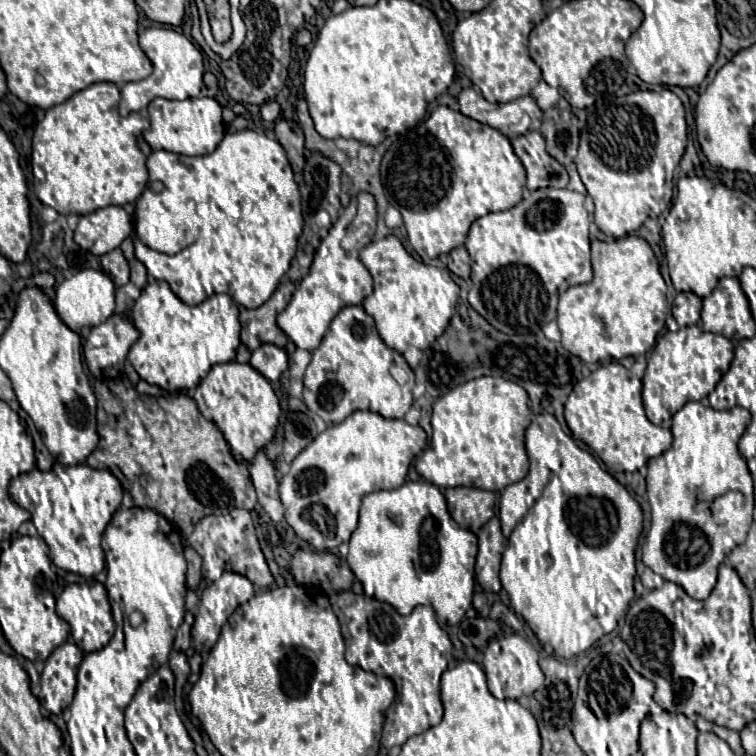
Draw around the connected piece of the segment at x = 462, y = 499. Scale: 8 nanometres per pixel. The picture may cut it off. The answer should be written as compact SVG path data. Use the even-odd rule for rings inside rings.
M447 488L445 490L449 514L453 520L471 532L479 528L493 516L495 494L481 488Z

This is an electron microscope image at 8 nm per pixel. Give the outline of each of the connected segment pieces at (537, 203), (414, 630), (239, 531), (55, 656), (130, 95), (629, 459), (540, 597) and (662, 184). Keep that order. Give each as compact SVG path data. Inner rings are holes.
M539 188L525 192L519 206L503 212L491 212L477 218L465 242L465 248L473 262L473 288L469 290L469 304L499 332L503 334L535 334L547 322L555 318L557 310L557 288L569 288L593 280L590 260L589 214L583 206L585 196L573 190ZM481 284L495 284L491 290L481 292Z
M335 592L329 596L329 602L341 624L347 662L377 676L389 676L397 692L401 692L395 696L385 716L381 734L383 748L401 746L409 736L439 724L443 718L440 679L447 670L447 654L453 650L453 644L437 624L433 608L417 606L409 616L401 616L393 606L385 602L371 606L355 592Z
M235 508L227 516L205 516L197 522L193 534L185 540L187 546L191 546L201 558L201 576L207 582L219 580L223 572L237 572L241 576L247 576L249 582L261 590L267 590L273 586L273 574L265 562L265 556L259 546L259 538L255 534L255 524L249 514L249 510Z
M65 642L61 644L61 648L55 648L49 660L45 662L38 700L47 712L61 714L73 702L77 668L81 660L83 660L83 652L77 648L77 644Z
M150 27L139 33L139 46L151 60L153 74L139 82L127 82L121 88L121 102L119 102L121 116L147 108L147 104L159 96L167 100L185 100L199 96L203 86L203 56L183 34L175 32L173 28Z
M609 362L583 378L567 398L565 420L569 430L583 440L611 472L645 470L647 462L671 448L669 430L647 420L641 402L641 380L619 362Z
M537 414L531 420L525 432L525 444L531 464L529 474L519 482L509 484L501 492L499 500L501 528L503 532L509 532L499 576L503 590L509 594L515 614L521 614L525 618L525 622L535 632L539 642L551 644L555 656L573 658L585 652L599 638L612 632L618 625L619 618L626 614L629 602L635 596L635 546L641 534L641 506L615 478L611 478L609 472L605 472L599 466L599 462L590 452L579 448L575 440L563 432L553 414ZM609 502L611 502L611 530L609 530L609 506L593 506Z
M667 88L639 90L613 100L597 100L587 114L587 126L581 132L577 172L595 202L595 224L613 238L623 238L641 228L645 218L658 218L671 204L674 170L679 166L687 144L687 123L681 100Z

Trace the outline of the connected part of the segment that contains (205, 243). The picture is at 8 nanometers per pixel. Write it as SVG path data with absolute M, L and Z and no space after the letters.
M244 129L225 134L215 152L205 156L153 151L147 160L147 170L149 180L145 192L135 203L134 212L134 253L147 272L157 280L165 280L179 300L189 306L197 306L211 294L221 292L233 296L233 300L245 308L257 308L269 300L289 270L303 228L301 196L283 146L263 132Z

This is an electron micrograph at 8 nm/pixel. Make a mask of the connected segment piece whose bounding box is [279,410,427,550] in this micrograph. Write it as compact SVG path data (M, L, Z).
M357 410L343 422L327 426L327 430L321 432L313 440L313 444L309 444L309 448L305 448L293 460L289 474L279 482L279 494L285 506L287 524L297 532L297 536L313 544L317 550L337 548L339 544L347 542L357 528L357 510L361 506L361 498L369 492L399 488L407 478L411 460L425 448L425 444L427 434L421 426L411 426L405 420L387 420L367 410Z

